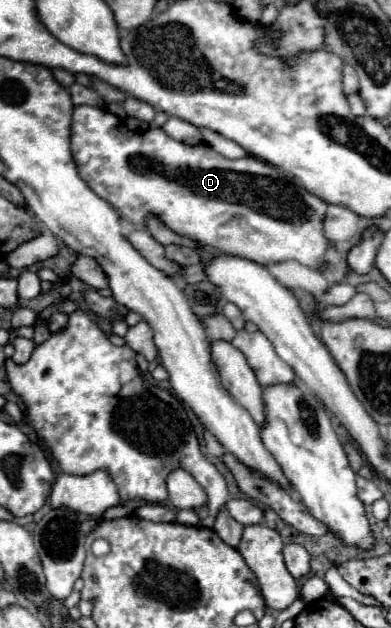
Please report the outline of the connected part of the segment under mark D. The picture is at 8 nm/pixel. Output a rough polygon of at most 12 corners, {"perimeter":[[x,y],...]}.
{"perimeter":[[78,105],[80,177],[134,225],[156,215],[260,265],[324,265],[326,203]]}

